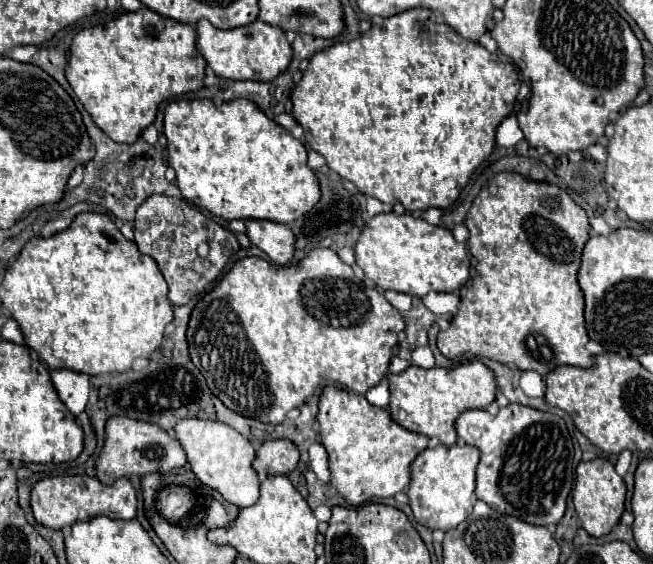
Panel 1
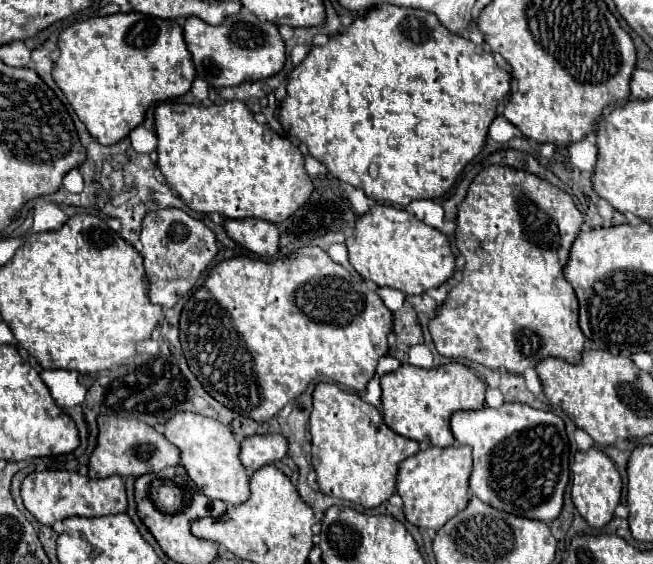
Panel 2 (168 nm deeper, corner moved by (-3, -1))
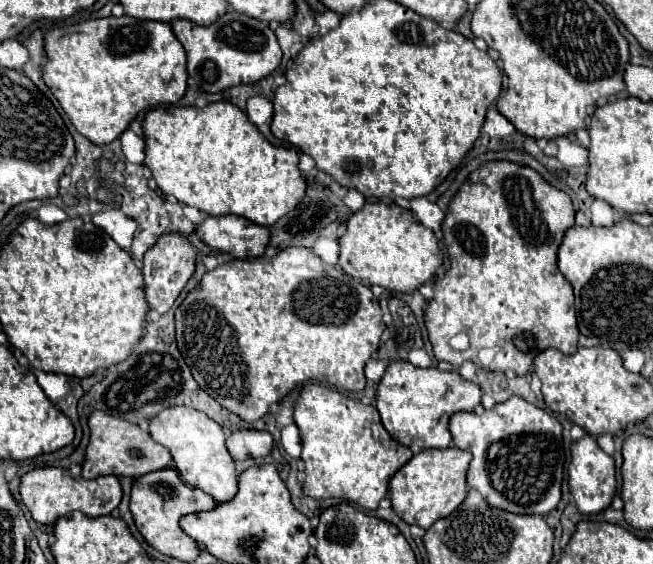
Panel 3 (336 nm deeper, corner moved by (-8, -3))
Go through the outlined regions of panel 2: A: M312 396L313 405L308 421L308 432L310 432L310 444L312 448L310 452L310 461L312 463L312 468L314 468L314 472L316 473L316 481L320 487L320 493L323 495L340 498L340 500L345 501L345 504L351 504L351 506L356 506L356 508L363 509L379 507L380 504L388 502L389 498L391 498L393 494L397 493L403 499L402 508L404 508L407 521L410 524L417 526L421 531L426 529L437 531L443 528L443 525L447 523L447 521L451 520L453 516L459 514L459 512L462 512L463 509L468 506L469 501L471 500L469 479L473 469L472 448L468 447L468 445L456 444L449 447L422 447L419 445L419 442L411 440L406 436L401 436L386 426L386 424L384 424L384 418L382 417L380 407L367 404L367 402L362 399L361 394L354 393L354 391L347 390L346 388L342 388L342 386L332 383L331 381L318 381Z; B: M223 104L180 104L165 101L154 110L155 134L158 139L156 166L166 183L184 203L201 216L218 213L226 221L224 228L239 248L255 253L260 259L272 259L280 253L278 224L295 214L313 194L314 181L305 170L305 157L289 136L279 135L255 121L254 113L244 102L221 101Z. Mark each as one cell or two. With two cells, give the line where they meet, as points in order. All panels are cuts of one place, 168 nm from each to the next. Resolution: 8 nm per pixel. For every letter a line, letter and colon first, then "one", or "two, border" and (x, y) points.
A: two, border (421, 446), (418, 451), (407, 457), (398, 466), (396, 492)
B: two, border (226, 219), (255, 217), (271, 221), (277, 225)

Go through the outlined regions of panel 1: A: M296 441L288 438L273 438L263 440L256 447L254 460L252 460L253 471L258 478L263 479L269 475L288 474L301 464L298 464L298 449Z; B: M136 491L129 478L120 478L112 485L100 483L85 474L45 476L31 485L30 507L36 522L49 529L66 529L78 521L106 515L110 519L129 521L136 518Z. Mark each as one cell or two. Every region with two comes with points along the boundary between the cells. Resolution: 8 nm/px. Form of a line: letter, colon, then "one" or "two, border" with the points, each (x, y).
A: one
B: one

